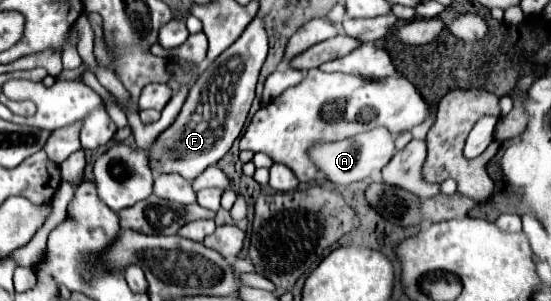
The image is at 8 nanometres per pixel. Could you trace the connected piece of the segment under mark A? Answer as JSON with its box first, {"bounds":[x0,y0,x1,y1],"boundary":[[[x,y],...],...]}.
{"bounds":[311,129,395,185],"boundary":[[[371,129],[359,133],[347,141],[327,141],[319,145],[311,145],[311,161],[319,169],[319,173],[331,181],[333,185],[349,185],[363,179],[375,179],[381,175],[381,169],[389,163],[395,153],[393,135],[387,129]]]}

